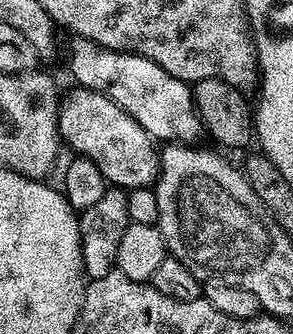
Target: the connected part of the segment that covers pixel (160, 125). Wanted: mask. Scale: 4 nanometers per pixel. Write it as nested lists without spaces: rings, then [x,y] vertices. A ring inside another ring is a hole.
[[[83,37],[77,38],[73,42],[75,45],[70,51],[70,73],[75,77],[77,84],[83,89],[94,89],[97,93],[102,93],[108,99],[112,99],[144,131],[151,137],[162,143],[194,143],[197,137],[204,133],[202,118],[199,116],[198,108],[194,105],[194,94],[191,86],[185,81],[176,79],[164,71],[152,59],[140,57],[137,53],[117,53],[115,49],[104,49],[95,41],[89,41]]]

